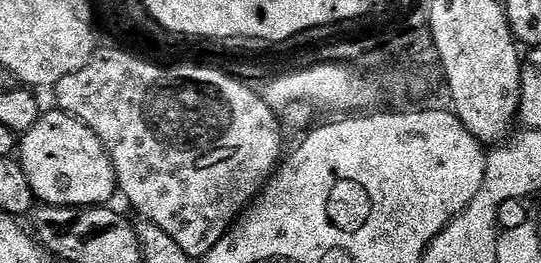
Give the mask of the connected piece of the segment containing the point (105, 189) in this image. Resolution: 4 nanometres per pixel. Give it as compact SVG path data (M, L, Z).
M54 111L44 112L33 123L28 133L22 134L17 145L17 160L29 178L29 187L33 187L36 198L43 205L66 205L68 207L103 207L108 204L111 196L116 196L117 182L115 180L115 168L97 135L85 127L76 117L68 113Z

